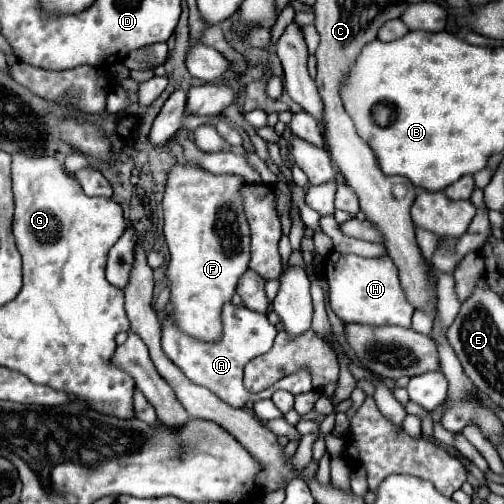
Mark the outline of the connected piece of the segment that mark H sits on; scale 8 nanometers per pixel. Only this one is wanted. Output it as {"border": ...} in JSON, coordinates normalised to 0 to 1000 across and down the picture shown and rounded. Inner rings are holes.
{"border":[[[655,502],[643,514],[643,542],[655,565],[655,609],[683,641],[718,641],[734,649],[813,649],[821,605],[806,593],[790,554],[790,534],[770,506],[714,510]]]}

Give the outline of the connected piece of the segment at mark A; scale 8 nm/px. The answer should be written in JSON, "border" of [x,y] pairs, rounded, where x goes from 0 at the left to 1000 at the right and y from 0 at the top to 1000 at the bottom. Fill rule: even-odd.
{"border":[[[456,597],[440,609],[440,669],[425,681],[405,681],[393,677],[377,665],[369,665],[365,657],[357,657],[345,645],[345,609],[341,601],[329,601],[325,621],[317,625],[317,641],[321,641],[321,692],[333,704],[333,712],[341,712],[369,744],[377,756],[413,768],[421,780],[429,780],[440,796],[448,796],[460,808],[484,808],[488,796],[516,796],[516,792],[536,792],[544,776],[563,772],[575,776],[579,784],[595,784],[595,780],[611,780],[619,776],[619,744],[611,732],[591,732],[583,740],[575,740],[571,748],[560,748],[556,756],[548,756],[540,768],[532,768],[520,780],[492,780],[480,764],[480,736],[484,724],[504,712],[508,704],[528,700],[548,669],[548,649],[536,645],[536,637],[528,633],[528,625],[504,621],[488,609],[468,609]]]}

